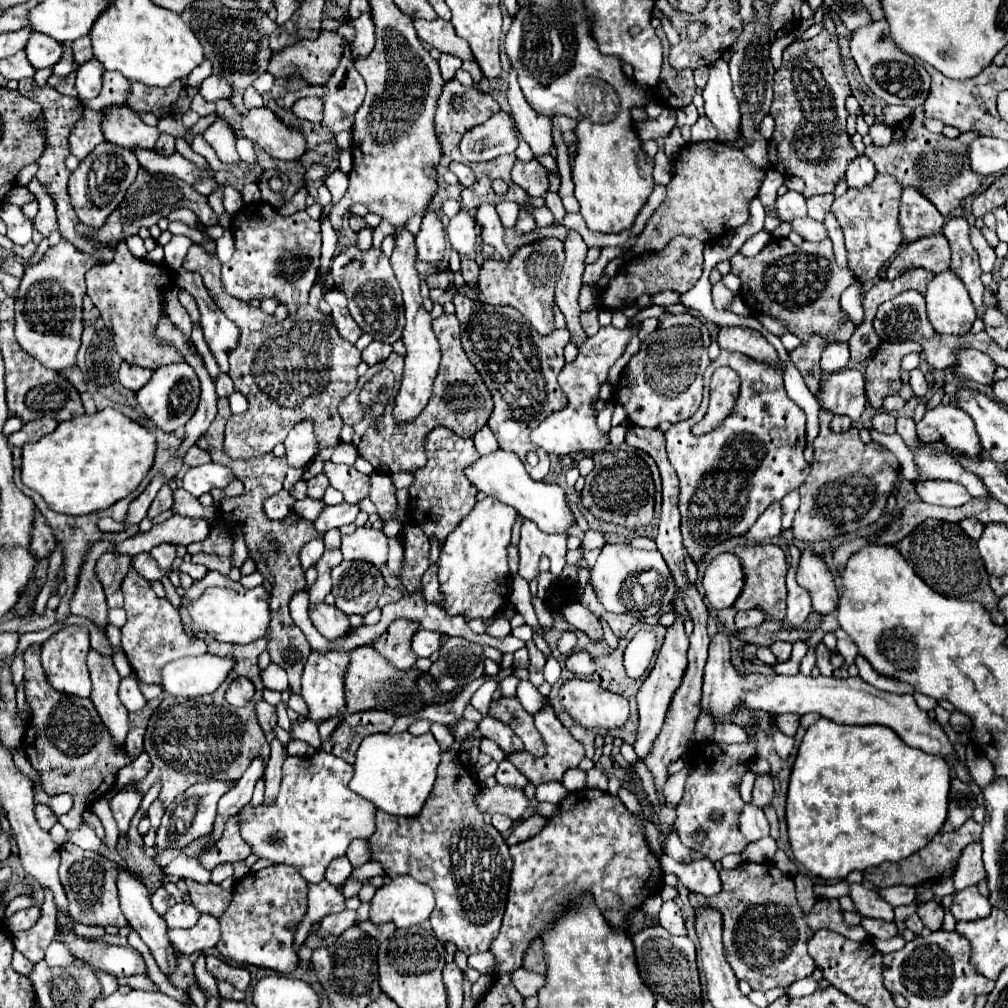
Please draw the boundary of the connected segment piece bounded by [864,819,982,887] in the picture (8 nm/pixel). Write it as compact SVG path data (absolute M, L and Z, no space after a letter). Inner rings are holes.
M968 819L960 829L952 831L952 833L936 833L934 839L926 847L922 847L920 851L916 851L914 855L910 855L910 857L906 857L902 861L896 861L896 863L886 861L886 863L878 865L876 871L874 869L866 869L864 877L868 881L876 883L878 887L890 887L890 885L910 885L910 887L914 887L914 885L924 883L924 881L934 881L938 877L952 875L964 845L968 845L972 841L978 841L980 833L982 833L982 825L978 825L974 819Z

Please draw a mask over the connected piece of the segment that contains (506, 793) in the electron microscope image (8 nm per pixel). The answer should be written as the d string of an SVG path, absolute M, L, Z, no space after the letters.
M494 785L492 789L480 789L478 797L476 797L476 805L478 809L484 813L504 813L508 815L512 821L520 819L526 809L530 807L530 799L526 797L524 789L518 787L510 787L510 785Z

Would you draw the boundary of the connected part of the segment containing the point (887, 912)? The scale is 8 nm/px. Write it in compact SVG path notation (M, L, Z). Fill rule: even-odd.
M850 885L850 897L862 917L894 921L894 907L888 905L876 891L866 889L864 885Z

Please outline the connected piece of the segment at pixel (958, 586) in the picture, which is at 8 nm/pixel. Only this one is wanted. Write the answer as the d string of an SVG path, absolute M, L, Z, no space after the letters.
M938 519L922 521L902 541L898 541L896 547L908 559L912 569L936 593L958 601L976 601L990 613L990 619L996 625L1004 625L1004 617L998 613L998 597L994 597L988 585L988 573L978 553L976 541L970 539L966 533L962 533L962 527L958 523L946 523Z

